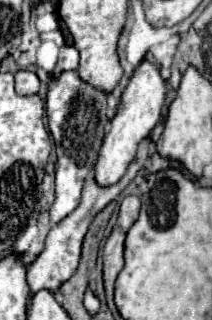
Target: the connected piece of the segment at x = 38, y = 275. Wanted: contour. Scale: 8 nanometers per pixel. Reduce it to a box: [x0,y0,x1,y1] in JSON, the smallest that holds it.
[28,137,154,295]

